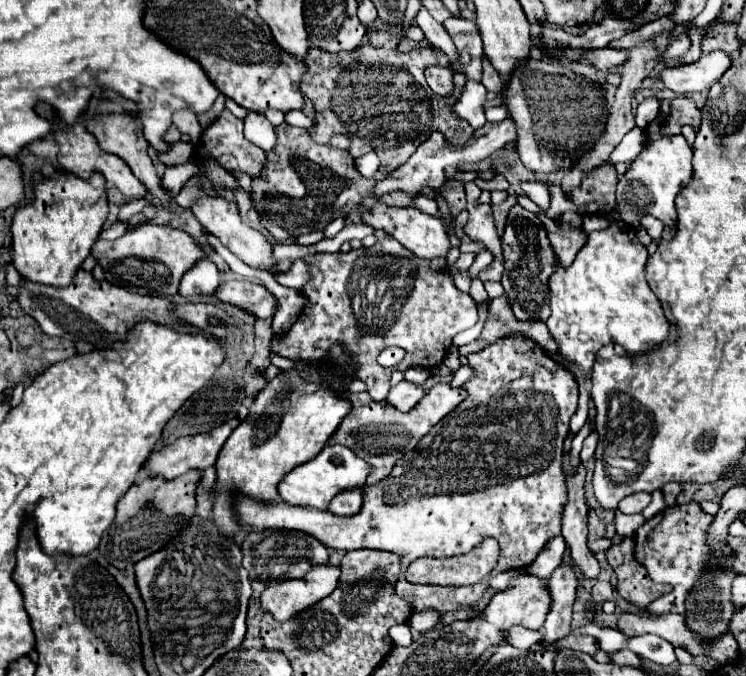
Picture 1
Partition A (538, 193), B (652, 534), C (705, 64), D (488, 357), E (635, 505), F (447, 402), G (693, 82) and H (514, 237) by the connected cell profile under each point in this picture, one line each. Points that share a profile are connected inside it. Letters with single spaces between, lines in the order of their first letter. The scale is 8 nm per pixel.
A
B
C G
D
E
F
H

